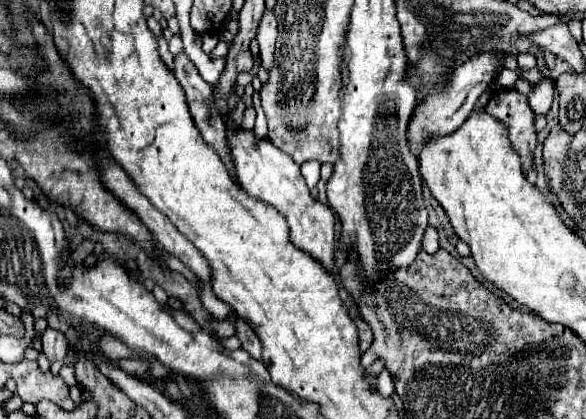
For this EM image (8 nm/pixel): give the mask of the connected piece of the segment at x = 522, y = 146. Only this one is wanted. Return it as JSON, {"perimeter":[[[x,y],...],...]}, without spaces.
{"perimeter":[[[497,88],[491,94],[485,112],[501,120],[509,130],[509,142],[521,158],[523,176],[533,168],[533,150],[537,146],[537,134],[533,126],[533,110],[529,108],[527,96],[513,88]]]}

